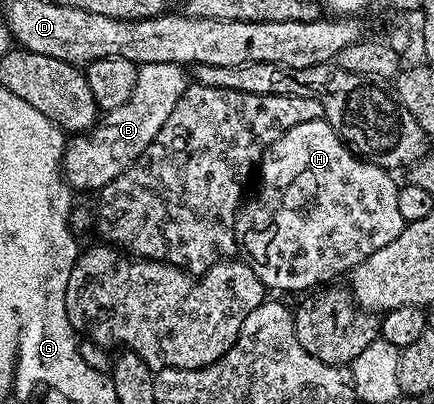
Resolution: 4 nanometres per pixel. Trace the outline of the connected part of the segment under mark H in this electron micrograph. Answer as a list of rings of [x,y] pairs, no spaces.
[[[321,119],[319,121],[311,121],[310,123],[298,123],[298,127],[290,127],[290,131],[286,131],[274,144],[270,146],[267,153],[264,154],[259,166],[258,166],[258,177],[260,173],[260,198],[257,199],[256,205],[245,204],[241,208],[240,212],[236,215],[236,239],[239,248],[244,249],[243,256],[246,258],[248,265],[254,271],[254,275],[258,275],[258,279],[263,283],[269,290],[272,289],[285,289],[288,293],[300,293],[303,289],[312,289],[315,285],[320,285],[323,281],[332,281],[339,273],[347,274],[349,271],[355,269],[358,263],[362,263],[370,255],[374,255],[374,251],[382,251],[382,247],[386,247],[386,243],[394,243],[394,239],[398,239],[398,235],[404,229],[406,222],[402,219],[402,215],[398,211],[398,181],[395,181],[393,174],[389,170],[381,169],[379,165],[373,165],[371,161],[365,161],[363,157],[357,155],[345,142],[341,141],[340,137],[332,126],[328,124],[327,120]]]

